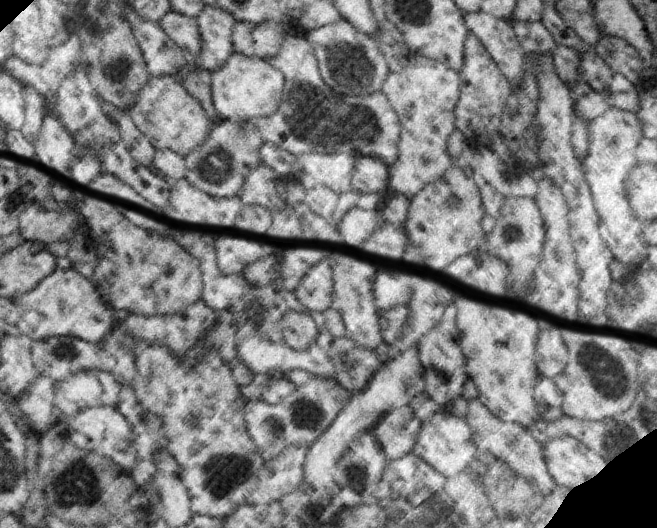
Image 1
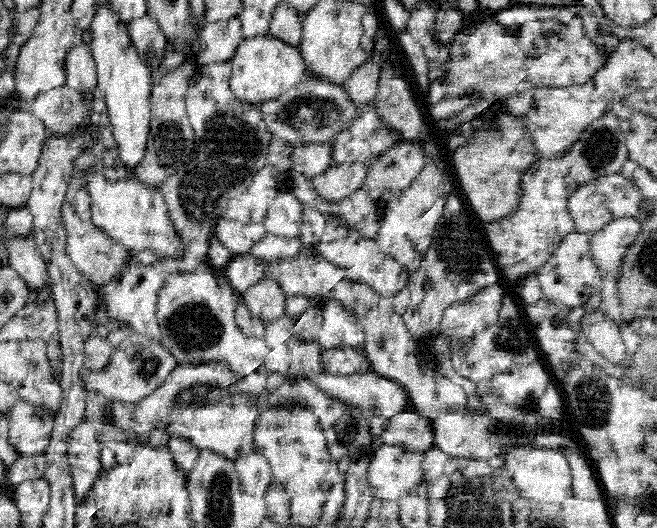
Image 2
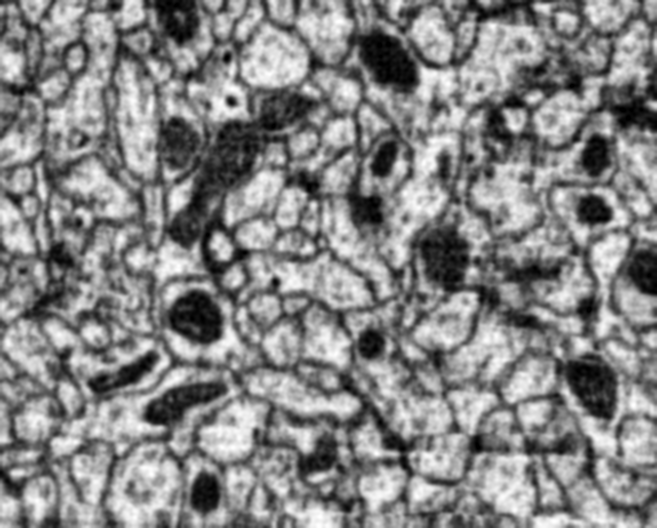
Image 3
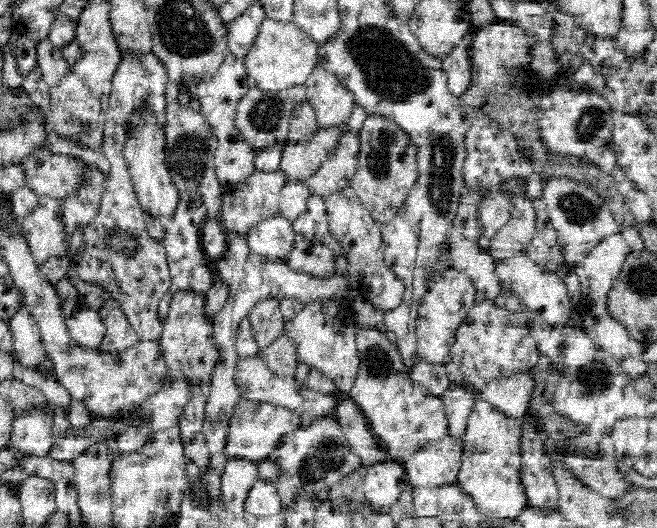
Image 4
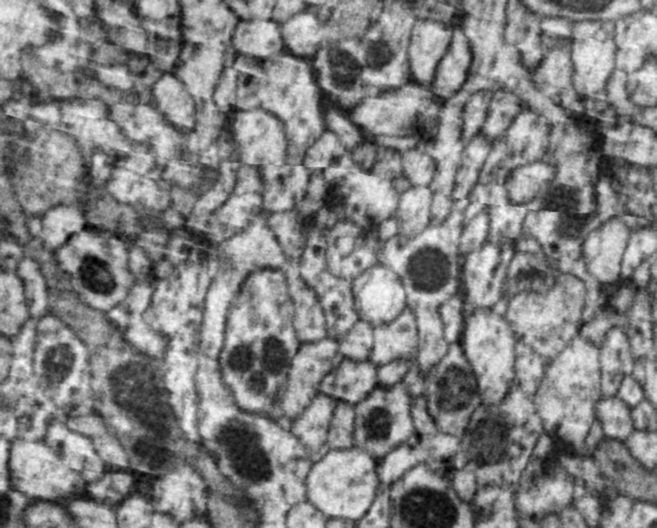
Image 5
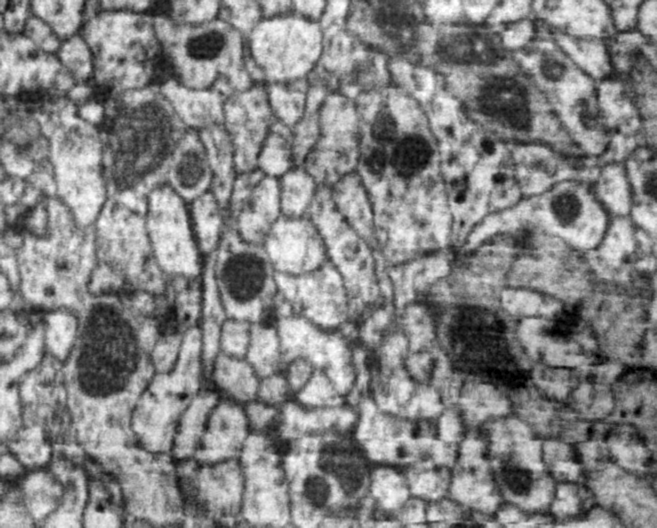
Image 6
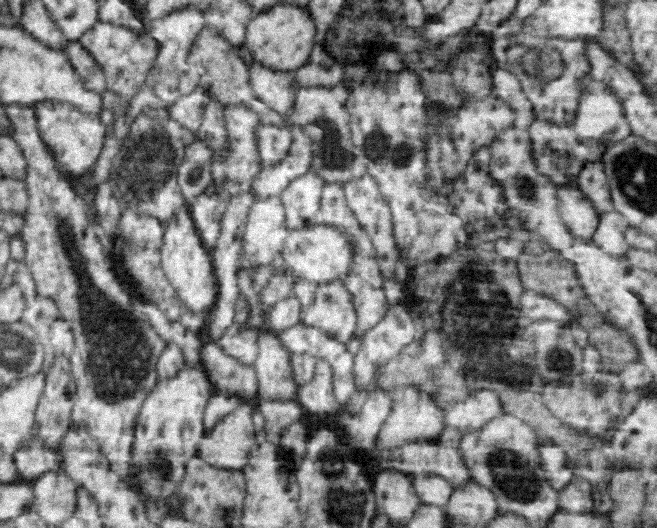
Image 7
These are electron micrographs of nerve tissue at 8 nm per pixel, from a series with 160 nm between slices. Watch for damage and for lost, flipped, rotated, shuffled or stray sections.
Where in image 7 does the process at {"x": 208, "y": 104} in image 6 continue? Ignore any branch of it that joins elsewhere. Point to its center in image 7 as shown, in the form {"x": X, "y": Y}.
{"x": 187, "y": 113}

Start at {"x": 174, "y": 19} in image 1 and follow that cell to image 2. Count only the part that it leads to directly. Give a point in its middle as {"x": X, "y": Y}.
{"x": 258, "y": 6}

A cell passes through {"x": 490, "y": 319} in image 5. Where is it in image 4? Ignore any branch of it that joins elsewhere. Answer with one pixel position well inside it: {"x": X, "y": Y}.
{"x": 154, "y": 186}

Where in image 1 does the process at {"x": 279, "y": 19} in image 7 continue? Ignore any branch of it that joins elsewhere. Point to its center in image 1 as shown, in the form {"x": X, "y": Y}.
{"x": 249, "y": 88}

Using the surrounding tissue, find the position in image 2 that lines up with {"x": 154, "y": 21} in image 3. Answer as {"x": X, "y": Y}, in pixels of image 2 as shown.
{"x": 151, "y": 28}

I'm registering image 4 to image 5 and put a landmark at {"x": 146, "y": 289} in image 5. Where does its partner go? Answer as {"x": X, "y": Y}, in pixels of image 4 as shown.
{"x": 514, "y": 205}

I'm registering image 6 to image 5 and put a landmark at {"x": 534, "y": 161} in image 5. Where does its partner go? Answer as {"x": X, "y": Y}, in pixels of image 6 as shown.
{"x": 136, "y": 404}

